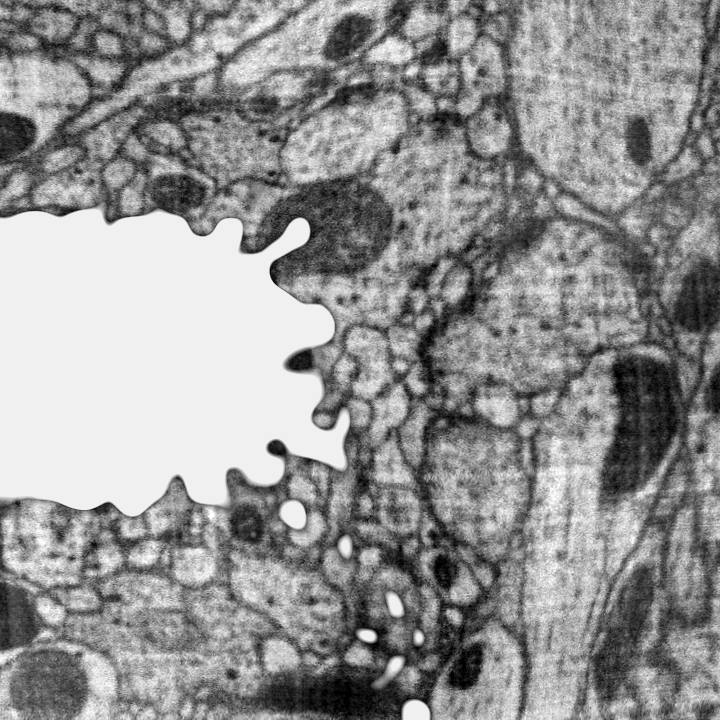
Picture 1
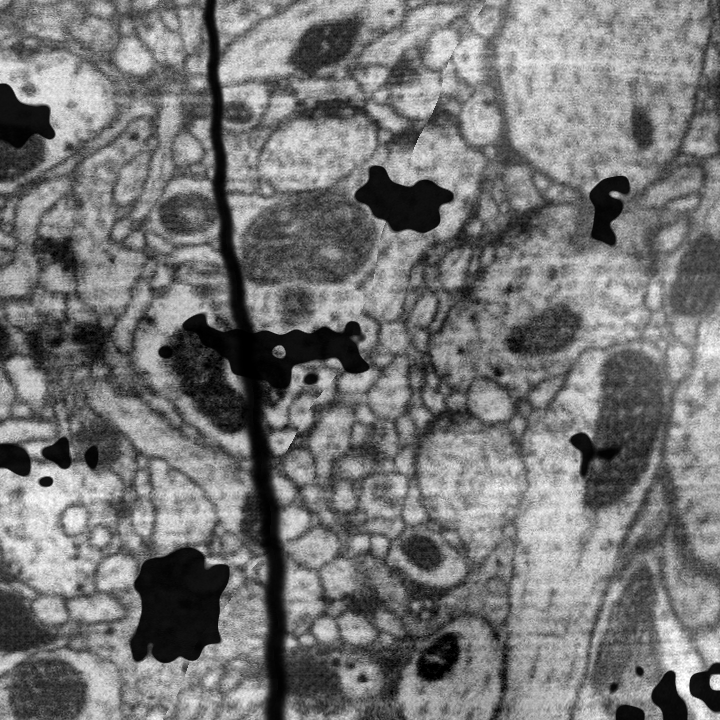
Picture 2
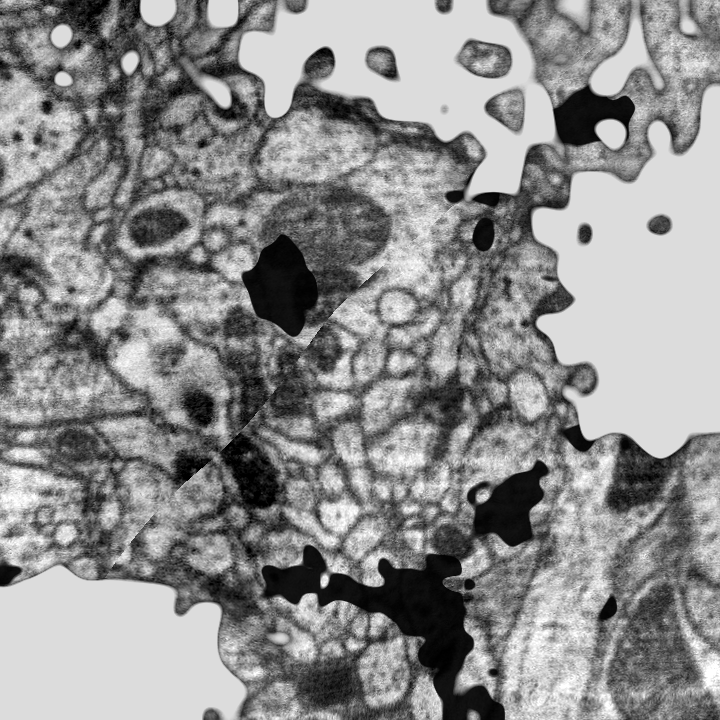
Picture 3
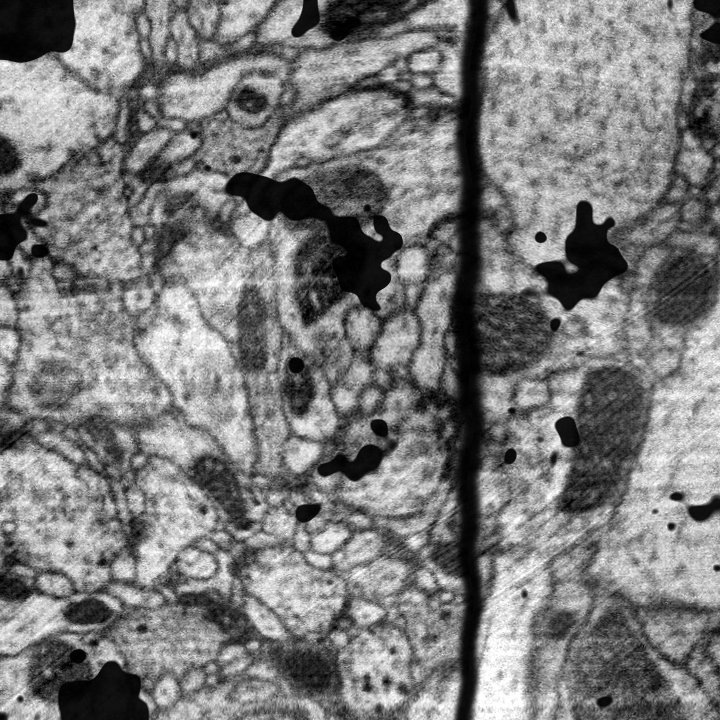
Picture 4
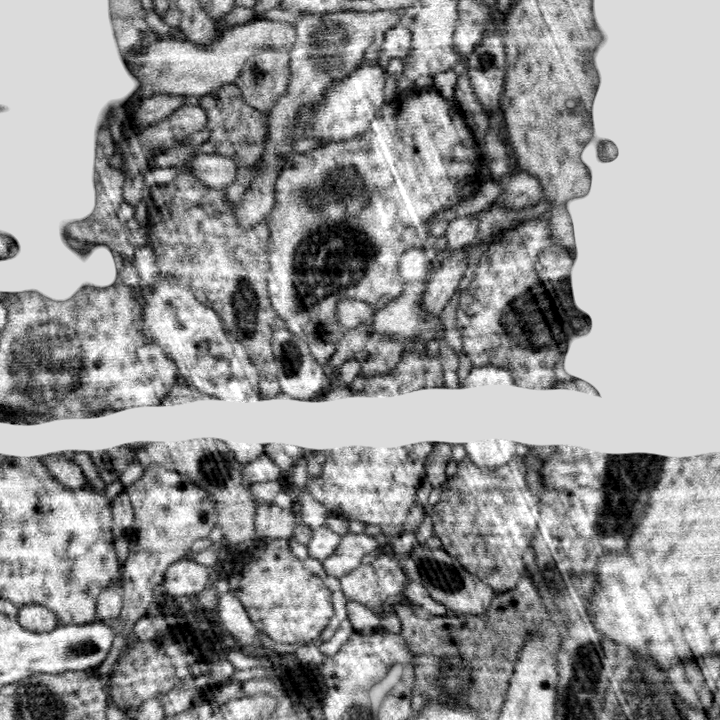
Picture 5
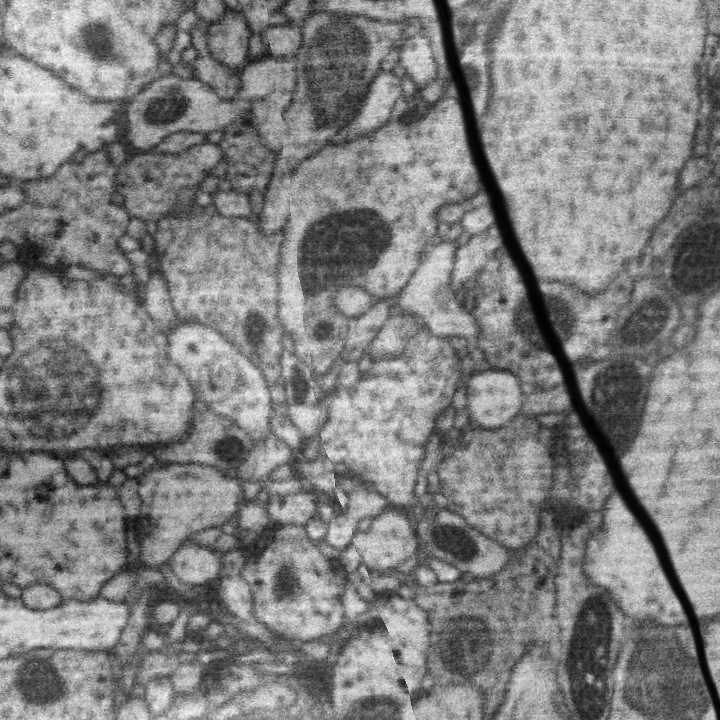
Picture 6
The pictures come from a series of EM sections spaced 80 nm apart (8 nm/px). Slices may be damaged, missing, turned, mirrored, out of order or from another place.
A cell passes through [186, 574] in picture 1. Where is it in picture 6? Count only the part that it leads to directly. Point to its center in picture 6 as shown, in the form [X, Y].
[194, 565]

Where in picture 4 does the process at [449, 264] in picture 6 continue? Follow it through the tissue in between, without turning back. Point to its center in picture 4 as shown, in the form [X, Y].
[400, 335]

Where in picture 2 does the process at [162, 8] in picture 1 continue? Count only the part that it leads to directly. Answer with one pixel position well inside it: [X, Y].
[192, 18]

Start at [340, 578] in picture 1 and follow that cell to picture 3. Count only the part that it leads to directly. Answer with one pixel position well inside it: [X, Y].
[367, 533]

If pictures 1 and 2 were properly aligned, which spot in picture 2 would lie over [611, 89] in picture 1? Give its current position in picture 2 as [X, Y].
[610, 66]

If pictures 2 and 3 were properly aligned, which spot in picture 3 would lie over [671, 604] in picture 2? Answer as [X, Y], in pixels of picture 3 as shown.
[691, 603]

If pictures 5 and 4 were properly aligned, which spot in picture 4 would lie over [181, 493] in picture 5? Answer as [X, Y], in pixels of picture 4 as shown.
[186, 485]

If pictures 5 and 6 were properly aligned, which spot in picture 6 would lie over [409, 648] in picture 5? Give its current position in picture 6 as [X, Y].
[418, 617]

